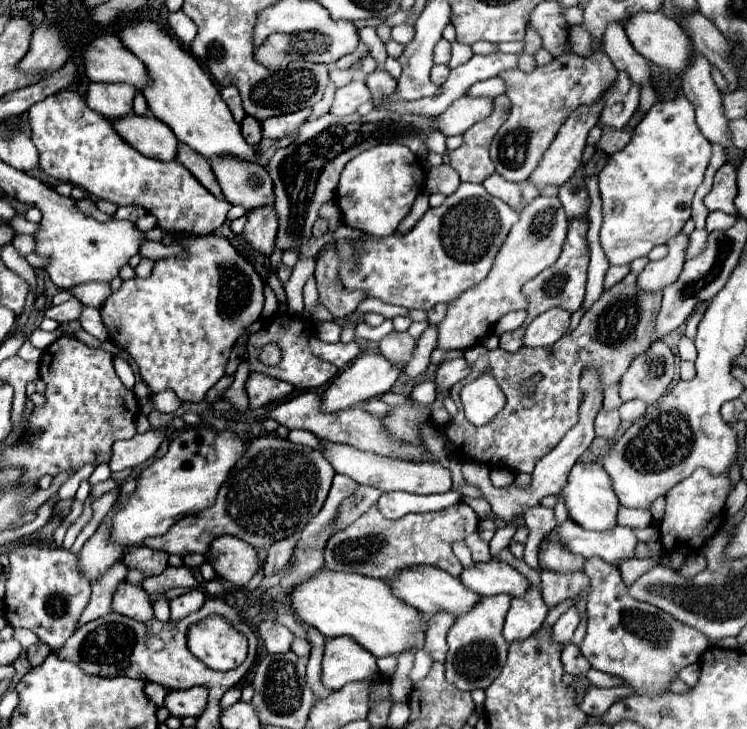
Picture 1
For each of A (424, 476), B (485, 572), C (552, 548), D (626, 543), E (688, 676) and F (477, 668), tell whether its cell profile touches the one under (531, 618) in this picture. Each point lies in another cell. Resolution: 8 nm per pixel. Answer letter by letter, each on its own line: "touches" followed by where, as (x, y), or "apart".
A: apart
B: touches (523, 594)
C: apart
D: apart
E: apart
F: touches (504, 621)

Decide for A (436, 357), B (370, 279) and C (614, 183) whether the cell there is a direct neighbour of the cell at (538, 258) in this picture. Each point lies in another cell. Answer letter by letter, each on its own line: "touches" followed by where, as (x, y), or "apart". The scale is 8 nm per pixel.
A: touches (449, 351)
B: touches (492, 261)
C: apart

